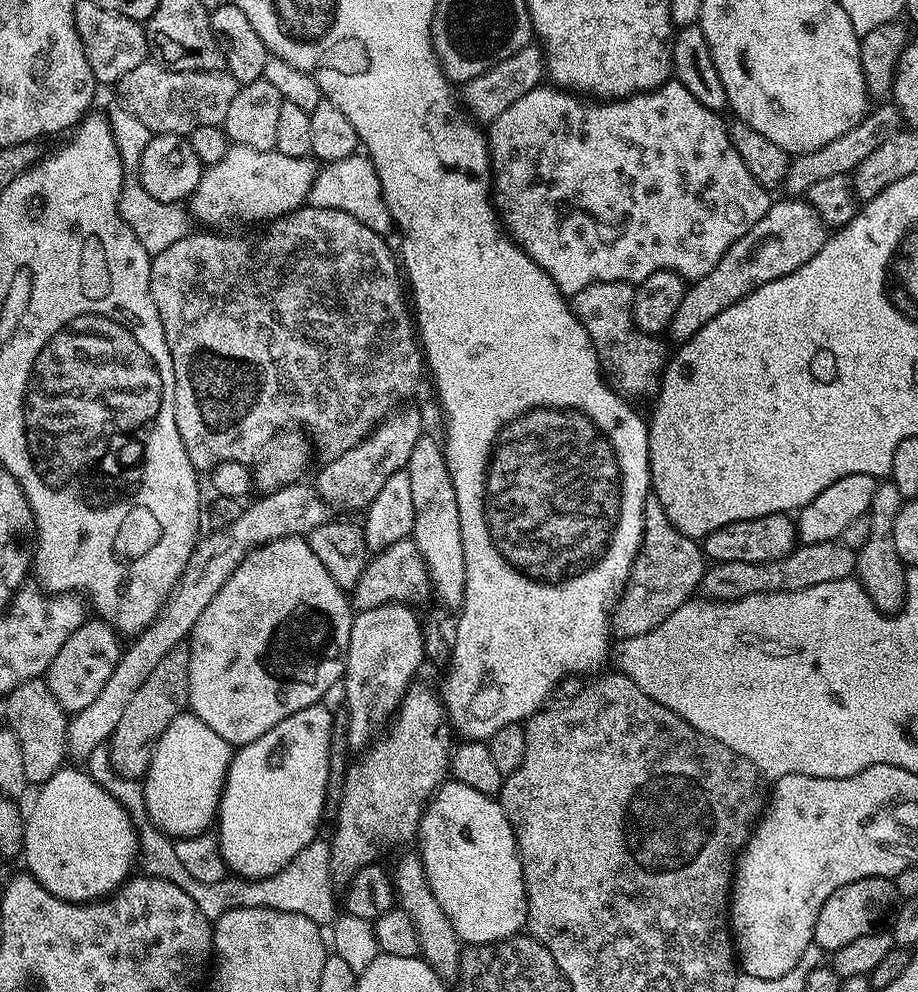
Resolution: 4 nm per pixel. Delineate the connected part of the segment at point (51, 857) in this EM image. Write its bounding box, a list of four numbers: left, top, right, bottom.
[22,766,138,904]

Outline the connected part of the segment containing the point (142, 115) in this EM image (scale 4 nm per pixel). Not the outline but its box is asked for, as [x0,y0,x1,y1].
[119,62,237,137]

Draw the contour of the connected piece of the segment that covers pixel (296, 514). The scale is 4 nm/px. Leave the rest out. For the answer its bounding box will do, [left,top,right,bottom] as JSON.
[68,482,330,762]

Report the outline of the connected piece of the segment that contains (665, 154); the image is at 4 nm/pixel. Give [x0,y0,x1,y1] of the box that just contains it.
[487,78,774,298]

